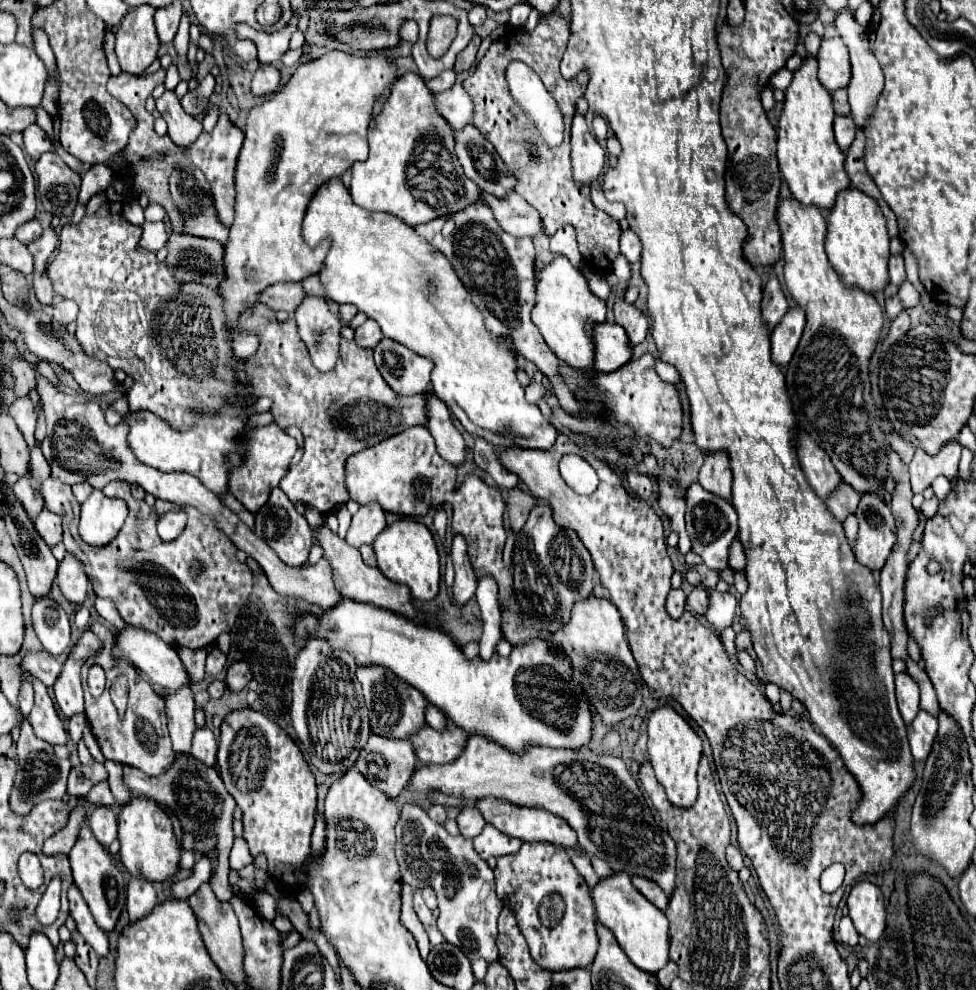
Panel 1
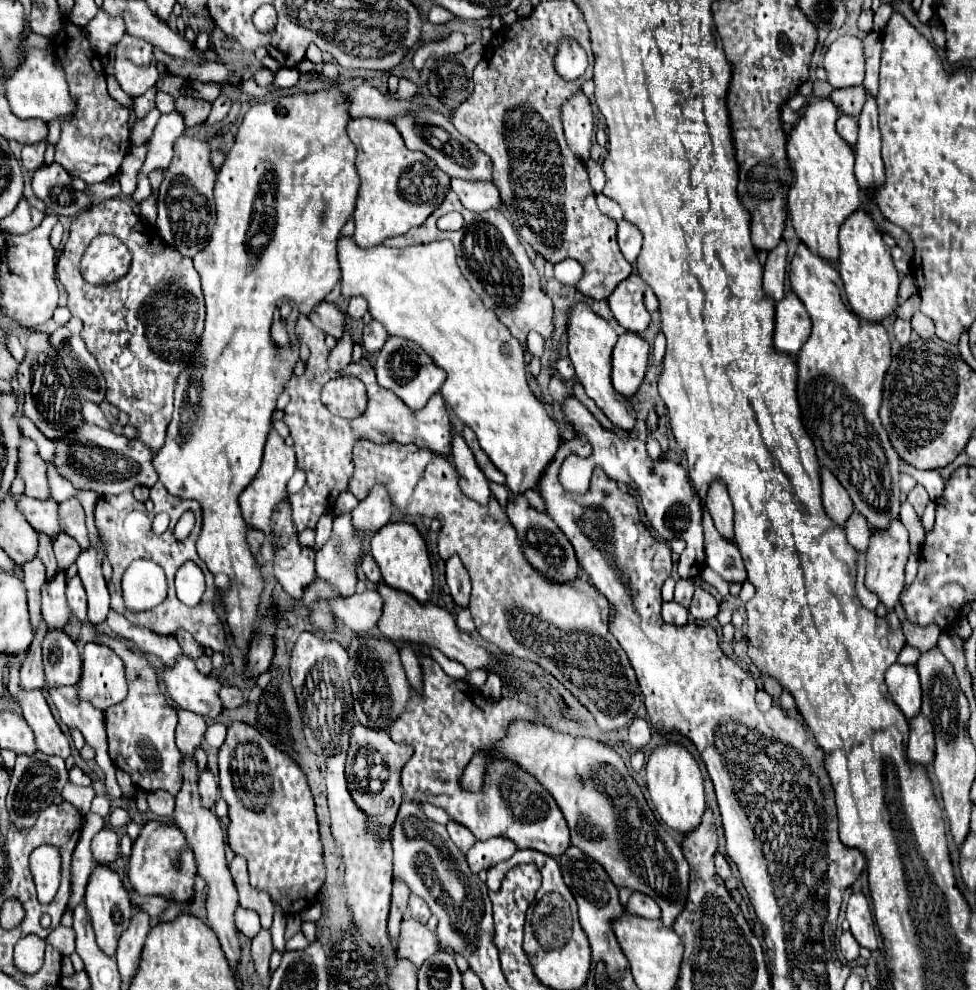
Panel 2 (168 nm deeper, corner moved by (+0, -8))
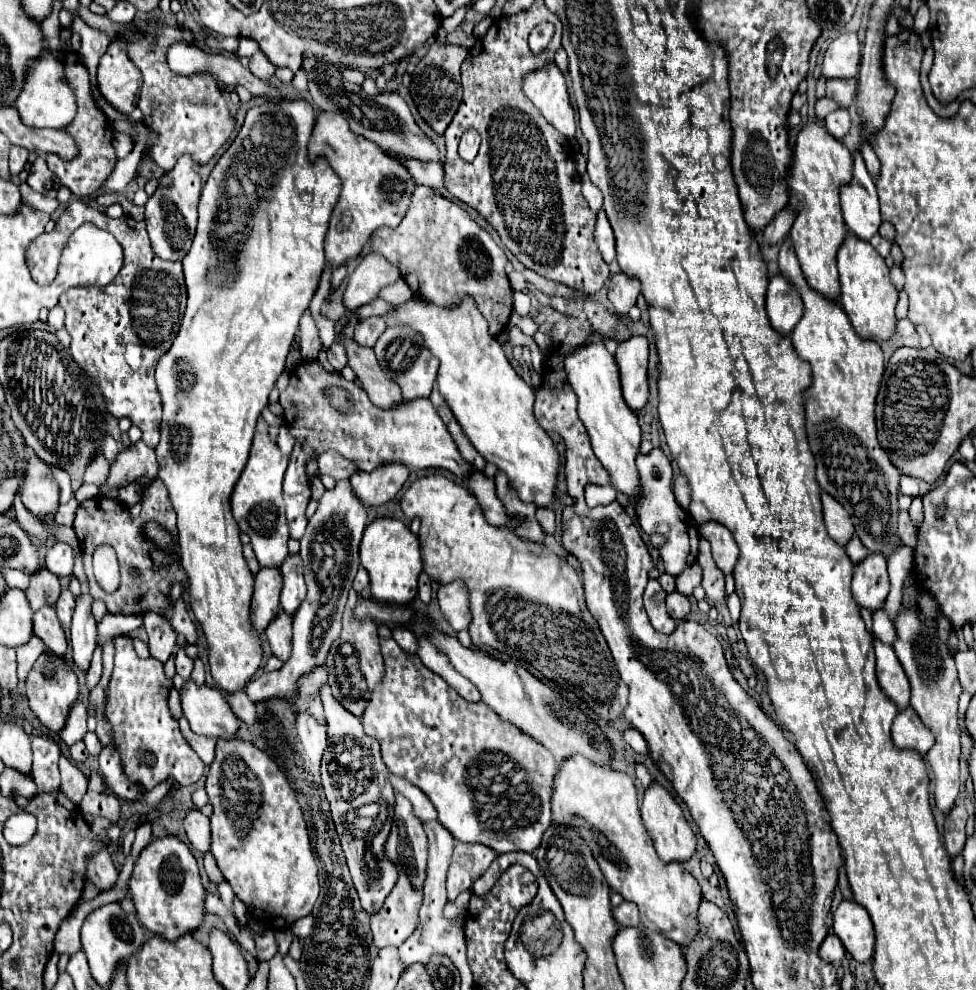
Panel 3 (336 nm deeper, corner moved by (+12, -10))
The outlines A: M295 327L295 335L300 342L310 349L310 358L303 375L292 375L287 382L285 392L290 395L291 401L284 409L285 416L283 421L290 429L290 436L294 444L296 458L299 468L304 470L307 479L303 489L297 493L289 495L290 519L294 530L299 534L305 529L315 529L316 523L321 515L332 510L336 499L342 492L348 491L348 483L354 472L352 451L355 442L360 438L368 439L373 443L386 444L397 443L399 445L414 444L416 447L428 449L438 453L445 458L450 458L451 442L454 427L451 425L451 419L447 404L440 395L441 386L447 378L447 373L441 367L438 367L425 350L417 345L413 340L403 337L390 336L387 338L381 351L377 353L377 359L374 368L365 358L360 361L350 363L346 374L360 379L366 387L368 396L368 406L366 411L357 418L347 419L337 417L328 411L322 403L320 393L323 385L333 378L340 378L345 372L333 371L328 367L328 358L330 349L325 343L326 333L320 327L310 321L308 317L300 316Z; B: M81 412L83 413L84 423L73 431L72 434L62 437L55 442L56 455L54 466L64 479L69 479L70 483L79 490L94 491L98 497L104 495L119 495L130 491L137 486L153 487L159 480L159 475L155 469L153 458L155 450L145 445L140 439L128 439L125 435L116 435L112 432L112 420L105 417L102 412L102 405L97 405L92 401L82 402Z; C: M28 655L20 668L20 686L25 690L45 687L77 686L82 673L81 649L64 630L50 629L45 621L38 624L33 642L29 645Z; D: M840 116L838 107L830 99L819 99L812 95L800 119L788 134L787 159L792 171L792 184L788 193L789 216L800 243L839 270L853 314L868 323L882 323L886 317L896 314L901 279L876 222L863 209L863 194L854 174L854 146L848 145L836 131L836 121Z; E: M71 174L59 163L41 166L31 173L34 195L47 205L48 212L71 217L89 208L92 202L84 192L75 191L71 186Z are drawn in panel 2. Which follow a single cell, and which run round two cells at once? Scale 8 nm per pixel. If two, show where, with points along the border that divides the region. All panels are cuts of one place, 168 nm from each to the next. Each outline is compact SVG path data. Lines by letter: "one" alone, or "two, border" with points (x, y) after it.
A: two, border (374, 367), (378, 383), (393, 392), (412, 409), (419, 409), (435, 392), (439, 392)
B: two, border (84, 422), (91, 422), (111, 431)
C: two, border (50, 629), (43, 637), (41, 644), (41, 660), (46, 686)
D: two, border (862, 209), (855, 210), (839, 227), (837, 234), (837, 244), (839, 247), (837, 265)
E: one

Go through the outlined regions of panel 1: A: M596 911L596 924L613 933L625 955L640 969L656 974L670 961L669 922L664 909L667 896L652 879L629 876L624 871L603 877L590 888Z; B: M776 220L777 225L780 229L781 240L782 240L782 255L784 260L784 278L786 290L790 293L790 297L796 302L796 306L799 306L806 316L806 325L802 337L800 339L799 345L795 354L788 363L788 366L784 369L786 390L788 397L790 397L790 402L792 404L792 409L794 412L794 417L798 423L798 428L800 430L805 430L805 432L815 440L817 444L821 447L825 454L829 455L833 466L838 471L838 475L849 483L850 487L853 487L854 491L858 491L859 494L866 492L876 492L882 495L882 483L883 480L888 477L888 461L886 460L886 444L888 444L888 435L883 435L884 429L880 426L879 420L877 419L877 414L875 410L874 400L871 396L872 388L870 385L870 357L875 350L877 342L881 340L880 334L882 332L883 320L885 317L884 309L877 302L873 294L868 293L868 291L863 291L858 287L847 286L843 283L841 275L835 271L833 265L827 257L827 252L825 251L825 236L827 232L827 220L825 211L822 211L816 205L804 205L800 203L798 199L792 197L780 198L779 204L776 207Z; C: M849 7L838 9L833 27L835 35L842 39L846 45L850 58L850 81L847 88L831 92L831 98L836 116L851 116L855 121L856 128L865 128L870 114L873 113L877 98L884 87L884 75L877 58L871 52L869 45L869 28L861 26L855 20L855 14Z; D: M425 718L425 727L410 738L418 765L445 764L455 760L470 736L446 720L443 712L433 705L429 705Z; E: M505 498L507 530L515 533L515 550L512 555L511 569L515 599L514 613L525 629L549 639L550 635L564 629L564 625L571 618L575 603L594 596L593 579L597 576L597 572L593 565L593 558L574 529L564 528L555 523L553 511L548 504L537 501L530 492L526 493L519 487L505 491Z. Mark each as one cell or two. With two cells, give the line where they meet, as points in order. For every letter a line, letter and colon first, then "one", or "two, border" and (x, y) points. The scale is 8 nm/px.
A: two, border (632, 876), (632, 884), (655, 906), (663, 910)
B: one
C: two, border (846, 88), (848, 102), (851, 115)
D: two, border (447, 720), (442, 731), (426, 724)
E: two, border (537, 501), (530, 509), (526, 521), (516, 534)

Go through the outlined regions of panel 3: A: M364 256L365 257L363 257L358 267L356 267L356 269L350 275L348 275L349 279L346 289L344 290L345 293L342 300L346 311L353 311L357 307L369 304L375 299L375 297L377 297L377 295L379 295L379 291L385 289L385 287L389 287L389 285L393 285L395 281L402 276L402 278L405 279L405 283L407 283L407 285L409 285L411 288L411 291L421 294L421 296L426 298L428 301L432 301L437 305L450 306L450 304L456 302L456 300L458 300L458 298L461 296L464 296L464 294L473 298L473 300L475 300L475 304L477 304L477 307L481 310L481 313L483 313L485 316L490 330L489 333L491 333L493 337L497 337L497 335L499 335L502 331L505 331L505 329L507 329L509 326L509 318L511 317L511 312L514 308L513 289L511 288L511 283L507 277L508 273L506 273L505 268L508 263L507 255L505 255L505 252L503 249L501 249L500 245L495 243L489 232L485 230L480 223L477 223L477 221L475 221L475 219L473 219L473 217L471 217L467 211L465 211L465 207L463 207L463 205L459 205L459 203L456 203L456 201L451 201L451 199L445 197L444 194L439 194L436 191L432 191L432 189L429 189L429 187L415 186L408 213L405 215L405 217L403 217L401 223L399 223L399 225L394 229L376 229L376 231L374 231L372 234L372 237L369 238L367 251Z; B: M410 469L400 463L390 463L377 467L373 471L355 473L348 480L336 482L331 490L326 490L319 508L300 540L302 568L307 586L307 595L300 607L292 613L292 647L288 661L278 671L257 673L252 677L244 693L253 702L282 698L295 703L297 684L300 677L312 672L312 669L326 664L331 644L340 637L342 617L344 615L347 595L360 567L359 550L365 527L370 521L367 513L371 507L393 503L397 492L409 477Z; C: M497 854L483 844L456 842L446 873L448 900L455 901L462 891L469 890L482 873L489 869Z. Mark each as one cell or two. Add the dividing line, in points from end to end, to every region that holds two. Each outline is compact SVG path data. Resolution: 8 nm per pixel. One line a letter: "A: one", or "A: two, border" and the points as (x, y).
A: two, border (367, 251), (369, 250), (381, 255), (402, 275)
B: two, border (348, 480), (354, 496), (369, 509)
C: one

